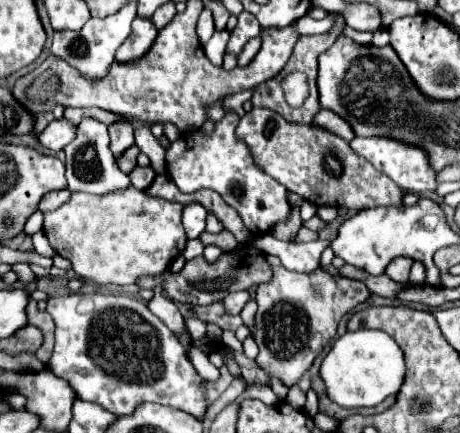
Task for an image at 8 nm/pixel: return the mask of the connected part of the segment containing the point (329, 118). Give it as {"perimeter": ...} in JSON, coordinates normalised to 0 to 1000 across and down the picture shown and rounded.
{"perimeter":[[[711,254],[689,259],[685,273],[680,273],[680,286],[711,300],[711,305],[720,305],[720,309],[728,309],[728,314],[737,314],[737,319],[746,319],[746,323],[754,323],[754,328],[772,314],[754,282],[737,277],[737,268],[728,268],[724,259],[711,259]]]}

